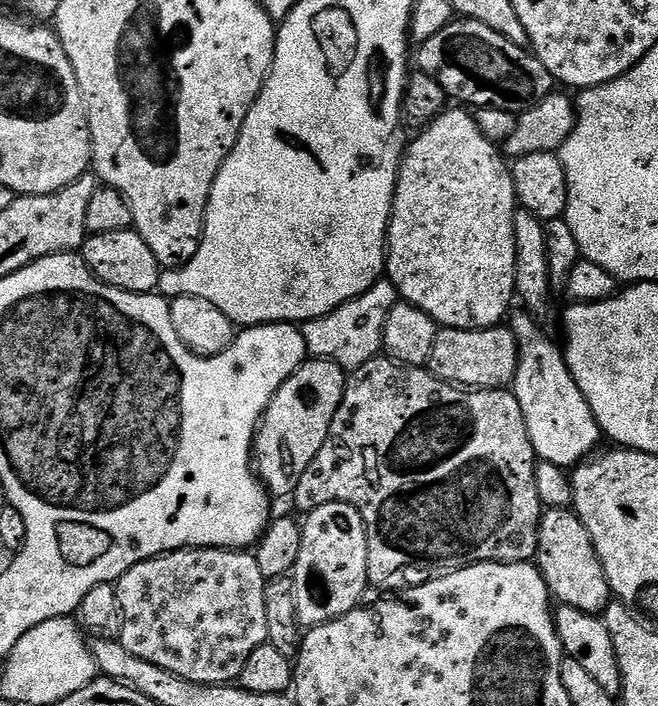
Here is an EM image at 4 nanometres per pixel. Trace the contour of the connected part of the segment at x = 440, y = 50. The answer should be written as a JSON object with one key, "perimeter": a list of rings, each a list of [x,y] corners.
{"perimeter":[[[467,18],[453,19],[434,38],[430,38],[425,44],[419,45],[414,60],[418,63],[419,71],[433,76],[442,86],[442,90],[448,93],[453,101],[473,109],[482,106],[498,106],[498,110],[506,110],[513,114],[519,114],[533,108],[538,102],[542,102],[554,91],[554,81],[550,70],[542,66],[542,62],[528,48],[518,46],[510,42],[510,38],[502,38],[498,30],[490,30],[490,26],[482,26],[482,22]]]}

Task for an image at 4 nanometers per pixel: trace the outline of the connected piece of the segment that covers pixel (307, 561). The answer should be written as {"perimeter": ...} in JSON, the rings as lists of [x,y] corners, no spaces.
{"perimeter":[[[330,502],[326,506],[318,506],[313,512],[307,513],[302,520],[302,550],[298,550],[298,562],[296,570],[292,573],[290,579],[294,582],[296,589],[294,590],[294,606],[298,610],[298,622],[301,629],[307,630],[317,628],[326,622],[330,622],[334,618],[338,618],[342,614],[346,614],[350,610],[359,608],[365,599],[364,591],[370,588],[368,583],[368,539],[366,538],[366,526],[362,522],[362,514],[358,514],[358,510],[354,510],[354,506],[343,504],[342,502]]]}

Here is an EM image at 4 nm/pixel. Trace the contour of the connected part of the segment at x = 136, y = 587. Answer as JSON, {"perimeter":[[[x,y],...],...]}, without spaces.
{"perimeter":[[[185,548],[178,552],[167,552],[165,556],[156,556],[152,560],[138,562],[122,578],[115,583],[118,602],[122,602],[122,630],[118,637],[120,644],[134,654],[134,658],[142,658],[146,662],[154,662],[154,666],[162,666],[162,670],[170,670],[170,674],[178,674],[178,678],[186,678],[186,682],[199,684],[227,684],[239,681],[242,666],[246,666],[246,658],[254,654],[258,646],[268,643],[266,634],[266,590],[262,570],[258,570],[255,555],[248,550],[231,548]]]}

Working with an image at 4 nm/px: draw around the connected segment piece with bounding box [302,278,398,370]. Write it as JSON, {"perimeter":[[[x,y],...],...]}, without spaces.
{"perimeter":[[[381,278],[374,287],[358,298],[338,306],[322,318],[314,318],[303,325],[304,341],[309,357],[332,360],[338,366],[351,370],[381,355],[384,327],[390,310],[398,303],[398,293],[391,280]]]}

